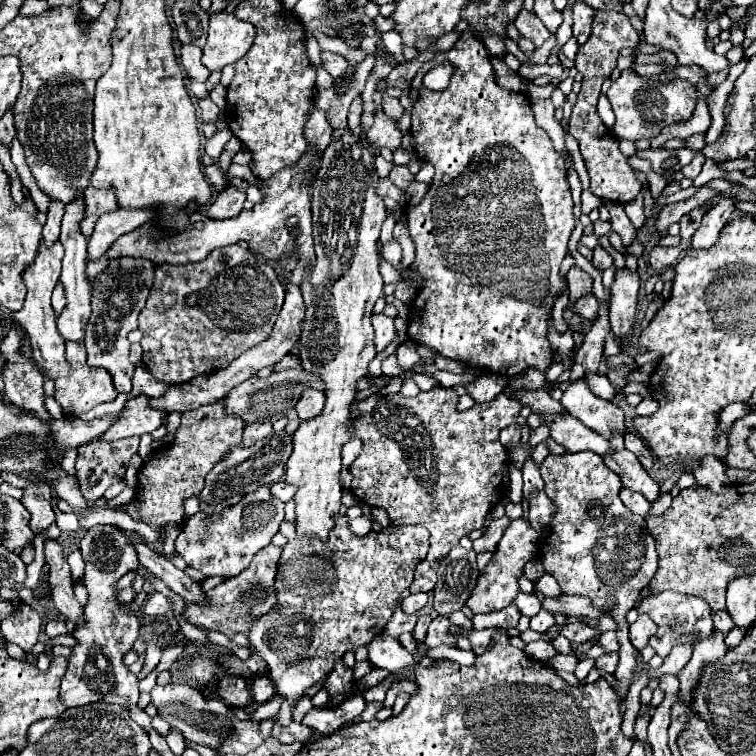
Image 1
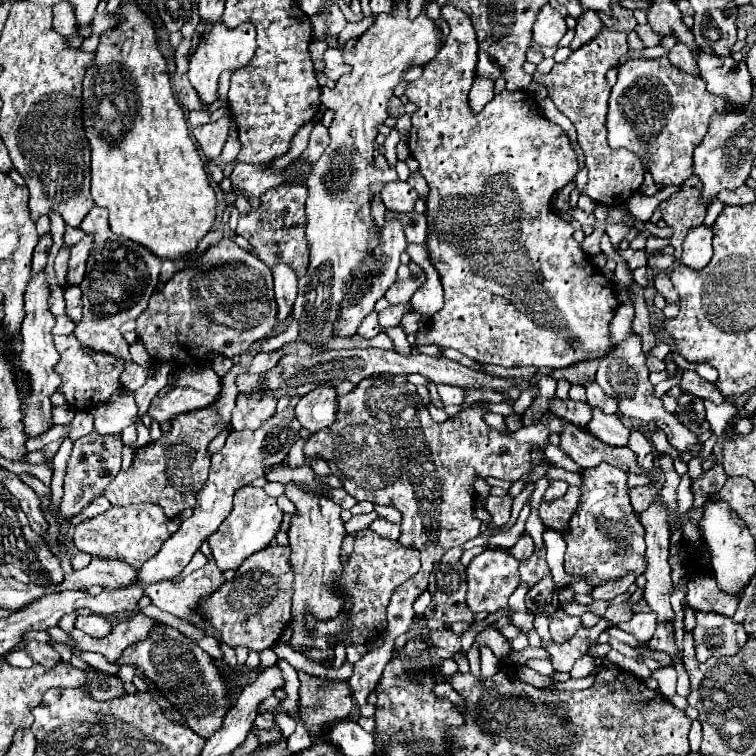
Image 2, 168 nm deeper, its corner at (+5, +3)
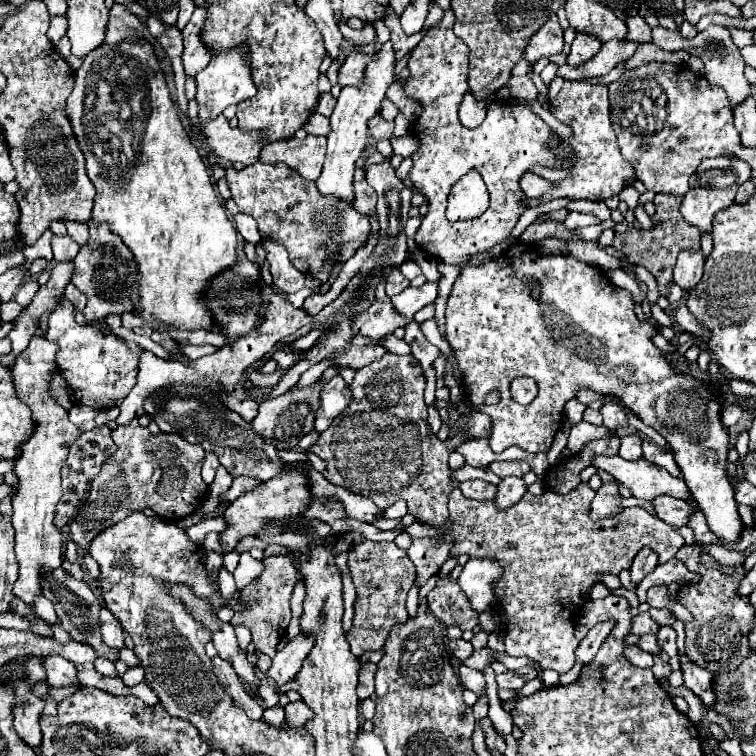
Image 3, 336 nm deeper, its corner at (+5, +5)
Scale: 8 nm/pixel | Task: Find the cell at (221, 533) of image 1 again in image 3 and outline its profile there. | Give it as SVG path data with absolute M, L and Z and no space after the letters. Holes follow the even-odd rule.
M294 468L284 472L278 478L272 478L268 482L262 482L258 488L254 488L252 492L246 492L242 496L238 496L236 500L232 500L224 512L224 520L226 520L226 530L220 532L220 546L224 552L232 552L236 550L238 542L246 536L258 536L258 532L264 528L264 524L276 522L276 520L284 520L290 516L298 516L300 512L304 512L310 504L310 492L308 492L308 480L302 474L302 470Z

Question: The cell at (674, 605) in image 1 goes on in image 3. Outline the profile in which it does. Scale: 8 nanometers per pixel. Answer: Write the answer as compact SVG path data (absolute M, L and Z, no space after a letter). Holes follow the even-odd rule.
M604 620L598 622L580 642L580 646L576 648L576 660L580 660L582 664L590 664L600 648L600 644L606 640L606 636L612 632L612 620Z

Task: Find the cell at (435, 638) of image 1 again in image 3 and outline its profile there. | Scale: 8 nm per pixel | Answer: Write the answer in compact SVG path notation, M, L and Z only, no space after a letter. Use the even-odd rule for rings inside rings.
M464 664L458 666L458 678L460 678L460 684L472 692L476 692L476 696L482 694L484 690L484 674L480 670L474 670L474 668L468 668Z

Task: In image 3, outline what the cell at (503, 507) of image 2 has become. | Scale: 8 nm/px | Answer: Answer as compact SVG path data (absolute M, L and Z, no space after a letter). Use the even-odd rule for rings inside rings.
M504 478L498 484L498 494L494 498L496 508L510 508L516 502L520 502L520 498L526 494L526 484L522 482L522 478Z

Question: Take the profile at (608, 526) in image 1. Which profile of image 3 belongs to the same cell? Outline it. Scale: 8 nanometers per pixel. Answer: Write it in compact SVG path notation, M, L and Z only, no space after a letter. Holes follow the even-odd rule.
M602 482L602 486L596 490L596 496L590 504L590 520L602 520L618 516L624 508L620 506L622 494L618 492L618 482Z

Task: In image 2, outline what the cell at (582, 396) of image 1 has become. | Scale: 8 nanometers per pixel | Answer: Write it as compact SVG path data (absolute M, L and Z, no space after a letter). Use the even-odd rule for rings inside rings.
M592 410L592 422L588 424L590 432L610 446L628 446L630 428L626 428L618 414L606 416L600 410Z

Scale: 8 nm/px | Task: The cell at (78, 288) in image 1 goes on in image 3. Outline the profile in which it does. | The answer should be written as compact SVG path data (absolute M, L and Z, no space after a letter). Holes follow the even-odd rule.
M68 284L68 286L66 286L64 296L74 304L76 310L84 310L84 306L86 306L86 296L84 296L74 284Z

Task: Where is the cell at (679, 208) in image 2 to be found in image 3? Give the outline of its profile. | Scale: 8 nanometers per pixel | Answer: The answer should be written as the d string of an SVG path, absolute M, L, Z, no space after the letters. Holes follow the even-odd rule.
M656 194L656 198L654 198L656 214L652 216L654 228L652 230L628 228L624 236L616 236L616 240L614 240L614 248L620 250L632 264L640 264L656 276L662 296L666 296L666 284L672 280L672 268L676 264L680 250L700 250L700 230L692 228L692 224L686 224L682 220L680 200L682 200L682 196Z

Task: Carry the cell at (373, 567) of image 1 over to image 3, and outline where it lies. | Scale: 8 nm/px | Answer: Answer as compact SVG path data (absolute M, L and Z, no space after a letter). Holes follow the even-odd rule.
M364 540L350 548L348 567L356 587L356 604L354 604L354 624L348 632L348 642L356 656L362 656L368 650L380 650L388 638L390 628L404 624L408 612L404 608L406 594L414 584L416 570L410 562L406 550L398 548L394 542L372 542Z

